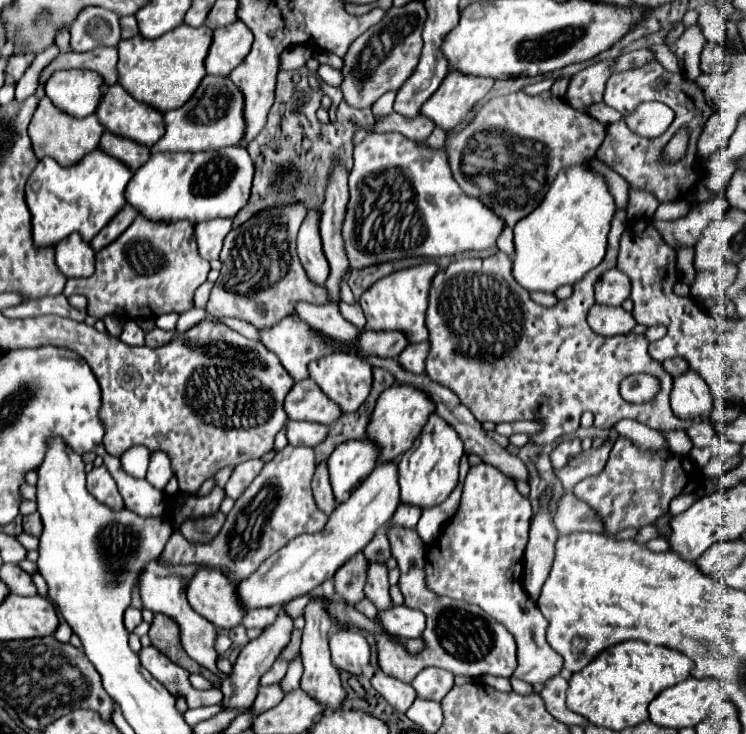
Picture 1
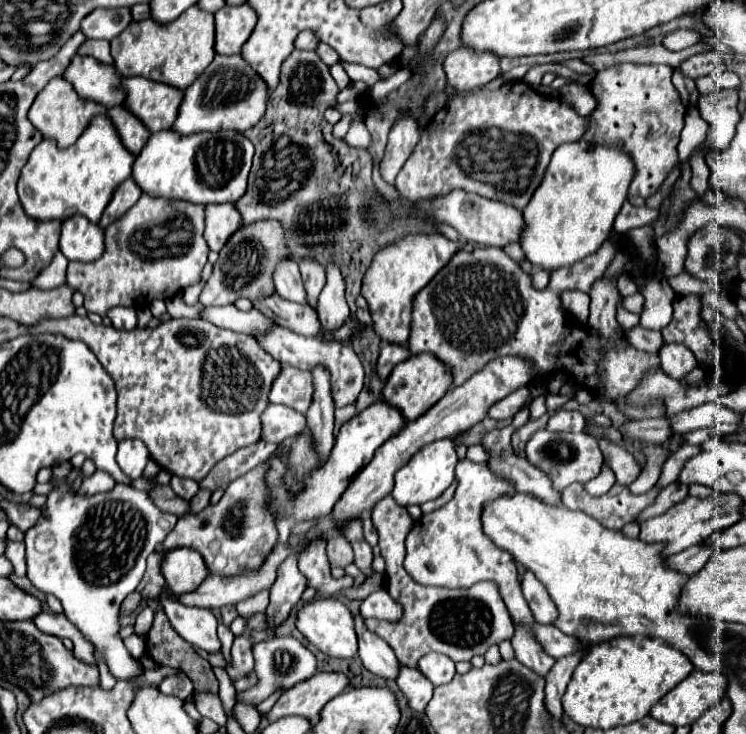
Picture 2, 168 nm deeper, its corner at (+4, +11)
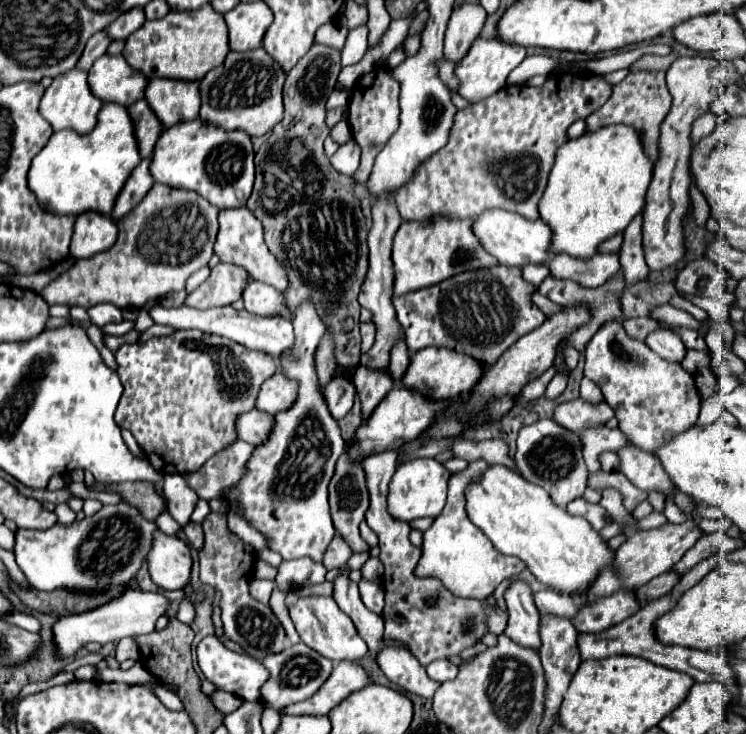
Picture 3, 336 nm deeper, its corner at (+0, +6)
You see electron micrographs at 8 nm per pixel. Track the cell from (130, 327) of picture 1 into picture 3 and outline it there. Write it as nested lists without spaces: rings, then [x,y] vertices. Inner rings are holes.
[[[98,304],[98,306],[92,306],[88,310],[90,314],[90,320],[92,324],[98,324],[98,326],[106,326],[106,324],[112,324],[112,322],[122,322],[122,310],[112,306],[112,304]]]

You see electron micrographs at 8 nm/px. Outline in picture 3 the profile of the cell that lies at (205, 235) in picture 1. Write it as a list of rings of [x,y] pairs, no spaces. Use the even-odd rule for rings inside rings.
[[[248,208],[220,210],[218,222],[220,222],[220,230],[218,230],[218,238],[216,238],[214,252],[220,256],[220,260],[246,268],[254,280],[264,282],[264,284],[270,284],[270,286],[274,286],[276,290],[280,290],[284,294],[288,290],[288,286],[290,286],[286,268],[280,264],[280,260],[264,244],[262,226],[256,220],[256,216]]]

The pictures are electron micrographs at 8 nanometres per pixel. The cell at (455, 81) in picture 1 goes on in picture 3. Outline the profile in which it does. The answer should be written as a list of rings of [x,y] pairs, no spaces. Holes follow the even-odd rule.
[[[476,38],[474,44],[470,46],[468,54],[456,64],[454,68],[454,76],[458,78],[458,94],[468,98],[470,102],[480,102],[484,98],[488,98],[490,94],[494,94],[496,90],[506,86],[506,76],[512,68],[516,68],[526,56],[526,50],[522,46],[514,46],[514,44],[504,44],[500,40],[482,40]]]

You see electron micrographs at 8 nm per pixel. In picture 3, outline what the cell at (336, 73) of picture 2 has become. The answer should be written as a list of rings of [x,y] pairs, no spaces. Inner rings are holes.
[[[334,90],[326,102],[326,108],[346,108],[348,106],[348,96],[350,92],[348,90]]]

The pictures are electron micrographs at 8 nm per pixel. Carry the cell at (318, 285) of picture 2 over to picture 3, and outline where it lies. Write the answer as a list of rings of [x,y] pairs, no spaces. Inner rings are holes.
[[[312,298],[302,300],[292,324],[296,346],[292,354],[282,356],[282,372],[300,382],[298,400],[290,410],[276,414],[270,440],[254,450],[246,476],[226,498],[228,502],[240,502],[248,522],[270,538],[270,548],[282,558],[308,556],[314,562],[322,562],[324,550],[336,534],[328,508],[328,484],[346,442],[340,436],[338,422],[328,412],[314,372],[314,352],[324,334],[324,322]]]

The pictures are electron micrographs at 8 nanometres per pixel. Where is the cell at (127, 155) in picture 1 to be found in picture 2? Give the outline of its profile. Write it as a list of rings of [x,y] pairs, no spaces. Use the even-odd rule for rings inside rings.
[[[124,105],[108,109],[108,117],[114,121],[124,147],[138,155],[150,137],[150,131],[144,127],[144,123],[134,113],[124,109]]]

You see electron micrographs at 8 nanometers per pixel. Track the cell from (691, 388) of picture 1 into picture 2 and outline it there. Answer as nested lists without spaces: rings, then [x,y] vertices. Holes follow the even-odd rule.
[[[664,343],[658,351],[658,359],[662,365],[662,371],[674,379],[684,379],[688,371],[692,371],[698,361],[690,349],[682,343]]]

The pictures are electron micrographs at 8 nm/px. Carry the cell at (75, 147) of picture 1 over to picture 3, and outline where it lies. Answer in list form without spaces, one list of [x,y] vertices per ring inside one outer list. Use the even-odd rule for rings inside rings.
[[[76,68],[68,70],[62,76],[56,76],[52,80],[52,84],[46,88],[42,102],[40,102],[40,114],[42,114],[44,120],[50,122],[54,132],[60,132],[60,130],[66,130],[66,128],[70,128],[78,134],[92,132],[94,126],[96,126],[96,114],[98,114],[100,108],[102,108],[102,102],[92,96],[88,82],[86,82],[86,72],[80,72]]]

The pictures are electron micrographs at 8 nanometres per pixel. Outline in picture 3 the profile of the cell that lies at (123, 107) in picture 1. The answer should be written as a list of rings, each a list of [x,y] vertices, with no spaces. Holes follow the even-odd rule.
[[[150,78],[146,86],[146,100],[162,128],[198,118],[198,82],[168,82],[168,78]]]

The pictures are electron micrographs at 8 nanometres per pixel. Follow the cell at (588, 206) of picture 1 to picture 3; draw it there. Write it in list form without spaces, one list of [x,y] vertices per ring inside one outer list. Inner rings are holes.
[[[604,126],[592,134],[568,140],[556,152],[548,186],[538,204],[540,220],[552,230],[550,254],[590,260],[602,242],[612,238],[644,210],[644,196],[654,164],[642,150],[640,134],[630,126]]]

